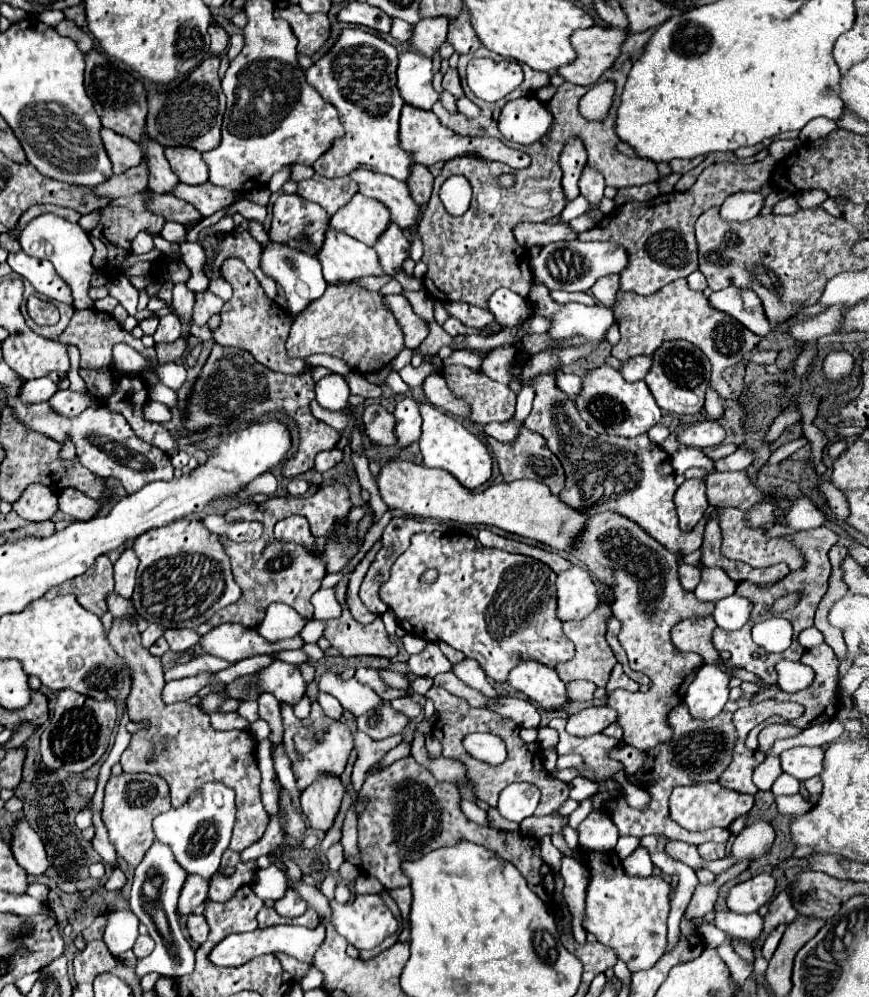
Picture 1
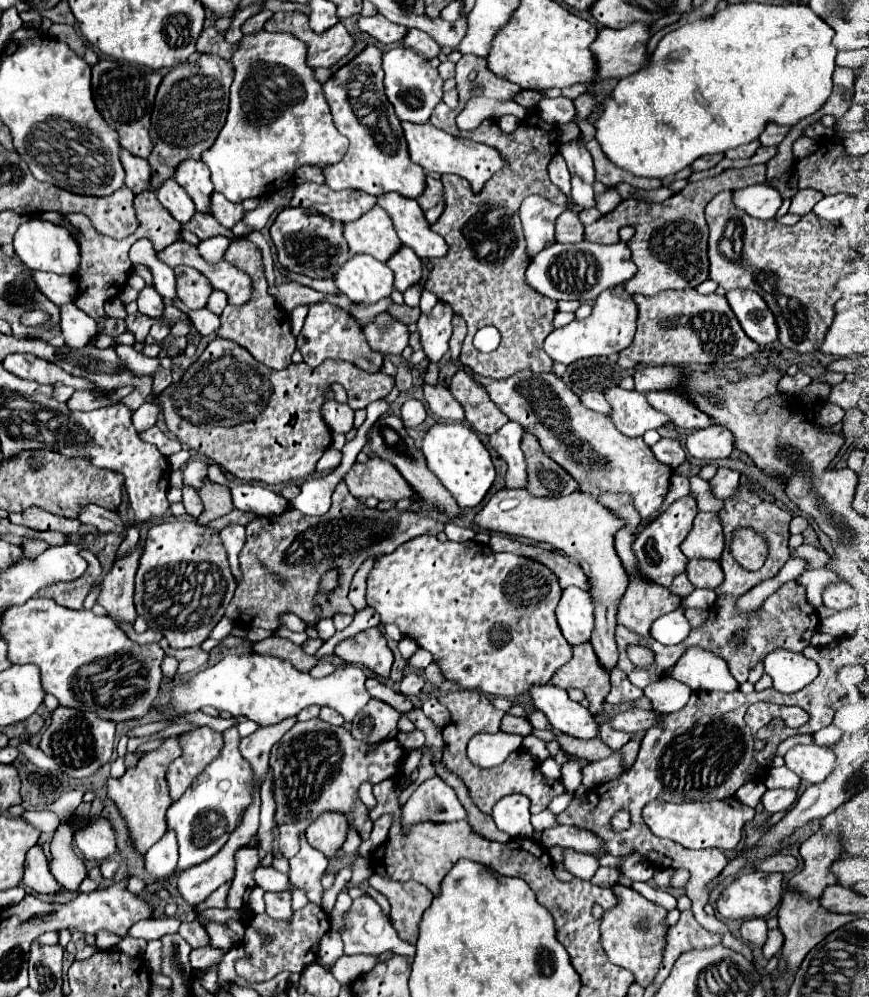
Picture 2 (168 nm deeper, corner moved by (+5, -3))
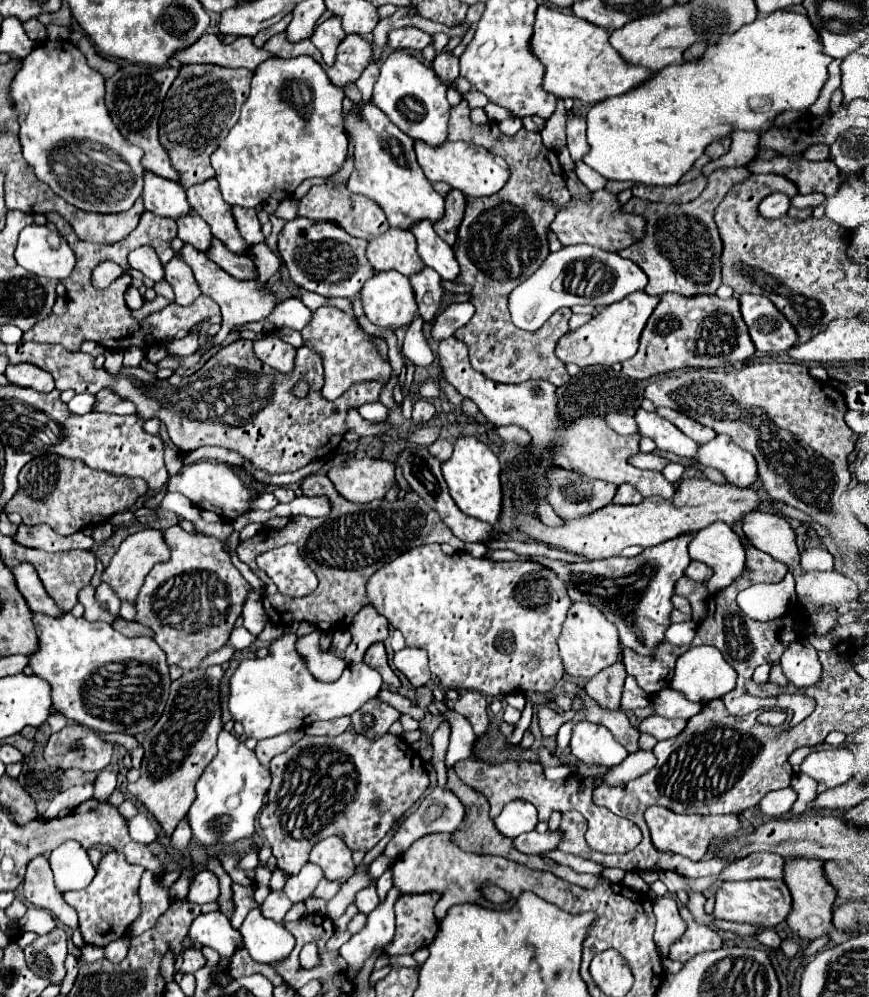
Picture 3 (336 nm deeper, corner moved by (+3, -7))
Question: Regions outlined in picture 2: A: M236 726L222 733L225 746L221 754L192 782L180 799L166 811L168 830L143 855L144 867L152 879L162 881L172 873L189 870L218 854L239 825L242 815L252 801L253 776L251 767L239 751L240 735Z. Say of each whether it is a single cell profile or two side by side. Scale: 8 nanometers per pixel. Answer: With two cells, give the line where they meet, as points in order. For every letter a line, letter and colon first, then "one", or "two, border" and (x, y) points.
A: two, border (168, 830), (174, 834), (177, 842), (178, 856), (175, 869)

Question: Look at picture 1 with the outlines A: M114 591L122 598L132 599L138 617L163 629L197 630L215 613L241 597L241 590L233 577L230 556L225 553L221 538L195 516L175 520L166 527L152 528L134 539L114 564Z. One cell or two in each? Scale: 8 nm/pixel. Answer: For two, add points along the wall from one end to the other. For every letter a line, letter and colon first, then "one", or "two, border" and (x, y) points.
A: two, border (130, 545), (139, 561), (135, 570), (135, 585), (129, 596), (130, 598)

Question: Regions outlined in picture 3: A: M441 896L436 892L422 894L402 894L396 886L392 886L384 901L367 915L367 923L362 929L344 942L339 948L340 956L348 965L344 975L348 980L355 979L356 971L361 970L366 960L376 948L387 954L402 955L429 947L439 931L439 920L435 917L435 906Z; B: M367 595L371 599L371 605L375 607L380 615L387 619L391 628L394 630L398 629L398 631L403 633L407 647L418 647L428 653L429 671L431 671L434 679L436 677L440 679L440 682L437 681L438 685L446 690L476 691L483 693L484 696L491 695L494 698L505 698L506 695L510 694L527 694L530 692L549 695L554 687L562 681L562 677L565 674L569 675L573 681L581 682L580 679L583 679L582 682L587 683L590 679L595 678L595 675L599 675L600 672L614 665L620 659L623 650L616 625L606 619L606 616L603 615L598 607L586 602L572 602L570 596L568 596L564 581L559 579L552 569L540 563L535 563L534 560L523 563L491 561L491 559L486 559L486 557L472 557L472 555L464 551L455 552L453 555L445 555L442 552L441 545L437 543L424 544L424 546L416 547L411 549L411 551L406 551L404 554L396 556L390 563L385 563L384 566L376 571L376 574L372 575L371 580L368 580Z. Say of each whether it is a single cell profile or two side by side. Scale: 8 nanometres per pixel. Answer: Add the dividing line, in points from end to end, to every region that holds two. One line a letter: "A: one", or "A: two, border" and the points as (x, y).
A: two, border (403, 894), (394, 903), (394, 931), (391, 940), (385, 946), (385, 950)
B: two, border (573, 602), (567, 610), (556, 641), (560, 661), (565, 673)

